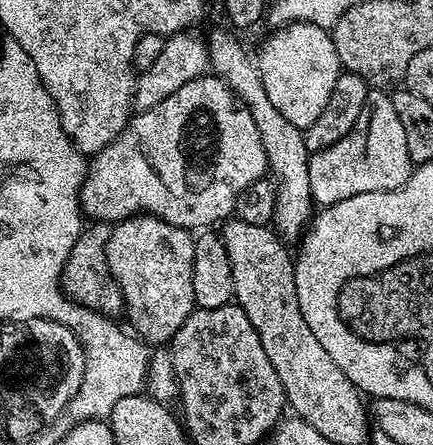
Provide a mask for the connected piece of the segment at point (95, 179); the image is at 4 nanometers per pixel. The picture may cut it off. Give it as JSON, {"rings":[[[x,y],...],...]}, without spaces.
{"rings":[[[197,76],[192,82],[180,86],[176,94],[164,98],[164,102],[141,109],[134,115],[138,116],[129,117],[124,131],[89,161],[81,198],[83,213],[91,221],[113,226],[129,216],[145,214],[187,230],[210,230],[231,219],[237,200],[267,175],[260,130],[256,130],[249,108],[219,76]]]}

